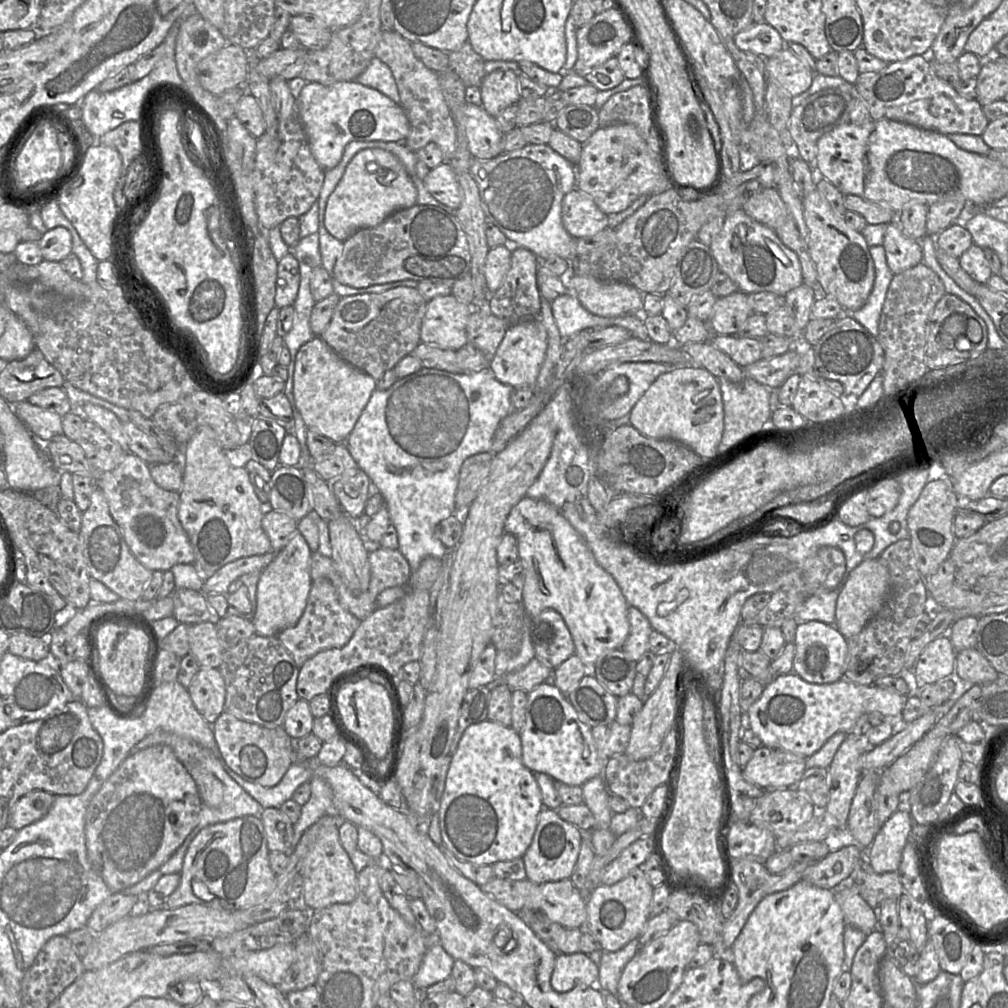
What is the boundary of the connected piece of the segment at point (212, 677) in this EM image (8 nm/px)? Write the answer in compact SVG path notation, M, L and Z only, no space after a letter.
M201 667L187 687L199 713L213 723L225 711L226 687L218 668Z

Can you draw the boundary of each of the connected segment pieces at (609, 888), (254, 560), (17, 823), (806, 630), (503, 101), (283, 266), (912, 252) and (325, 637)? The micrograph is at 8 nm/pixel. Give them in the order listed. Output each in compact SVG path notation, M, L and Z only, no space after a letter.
M641 868L632 870L624 879L611 885L599 885L586 900L587 920L584 926L603 952L614 952L638 939L651 917L654 888Z
M271 551L266 554L242 557L232 561L207 578L201 591L204 594L225 592L231 583L242 575L254 571L263 571L263 569L274 559L275 555L276 553Z
M32 791L21 797L11 808L8 827L20 829L42 819L50 810L55 796L45 791Z
M812 620L801 622L795 635L793 672L807 682L826 684L841 679L847 664L848 641L835 625Z
M495 70L486 74L480 83L481 106L492 117L520 100L518 75L513 70Z
M288 253L278 261L275 307L293 306L300 286L300 264L298 259Z
M896 222L887 225L882 246L893 274L899 274L922 263L923 250L918 241L904 235Z
M318 578L312 583L305 610L299 621L294 626L279 632L276 637L291 653L295 662L302 665L320 651L348 643L361 621L343 608L331 581L327 578Z

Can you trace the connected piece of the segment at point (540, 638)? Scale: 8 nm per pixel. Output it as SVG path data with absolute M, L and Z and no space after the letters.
M545 608L532 618L531 640L535 656L551 669L575 653L573 638L563 617L552 608Z

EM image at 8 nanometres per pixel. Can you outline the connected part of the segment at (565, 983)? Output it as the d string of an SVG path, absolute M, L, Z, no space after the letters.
M584 953L557 954L551 976L551 986L557 992L568 992L576 987L595 986L599 966Z

